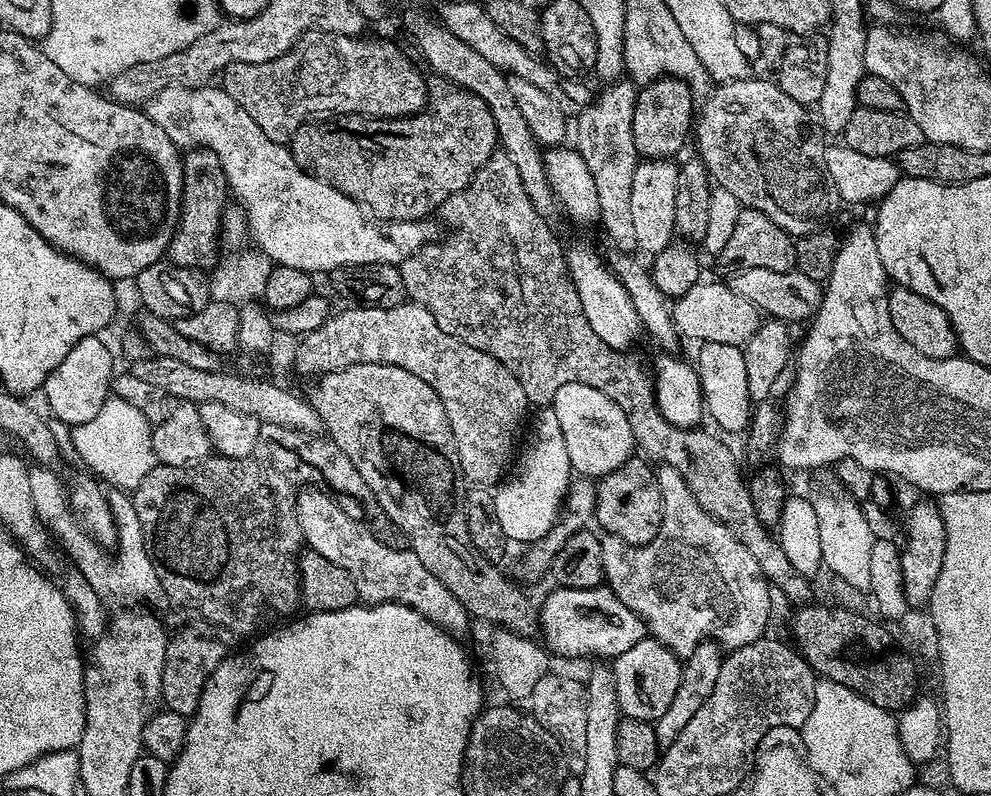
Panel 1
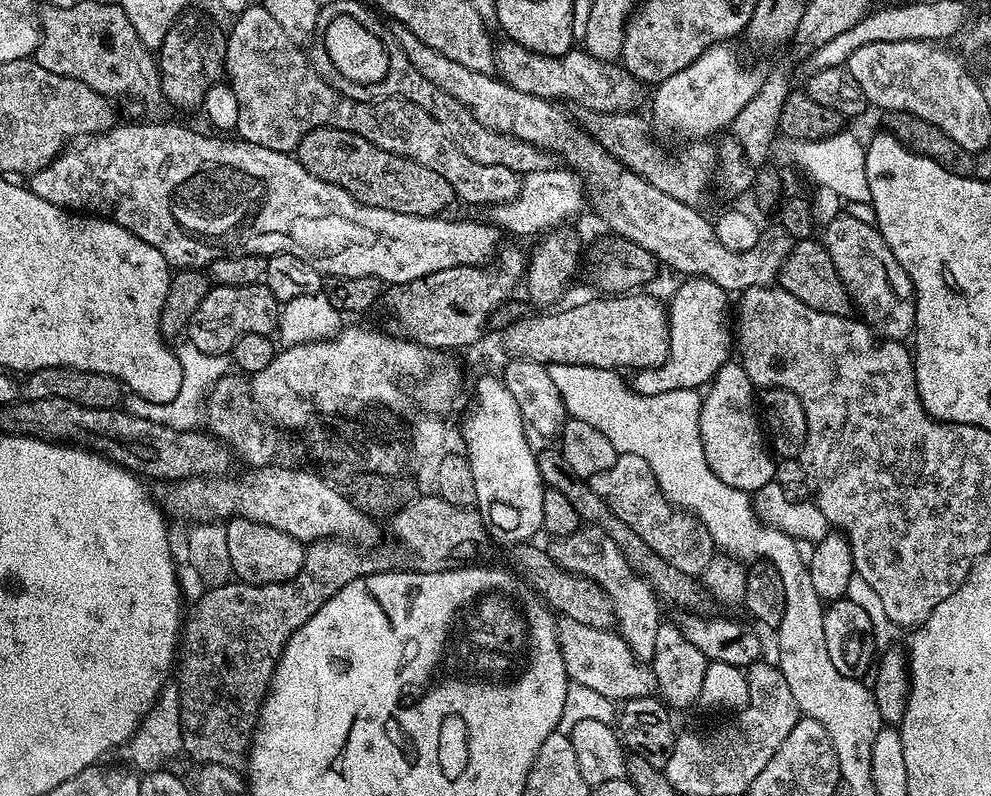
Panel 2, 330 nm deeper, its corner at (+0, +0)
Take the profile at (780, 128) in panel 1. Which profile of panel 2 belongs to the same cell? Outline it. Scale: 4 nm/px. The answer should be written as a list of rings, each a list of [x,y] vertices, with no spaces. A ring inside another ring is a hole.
[[[507,38],[495,45],[495,75],[522,94],[534,94],[543,100],[565,102],[573,100],[573,105],[588,108],[591,112],[635,113],[640,103],[645,103],[646,88],[638,78],[634,78],[619,63],[605,62],[594,58],[589,52],[573,50],[561,56],[538,54],[526,50],[518,42]]]

